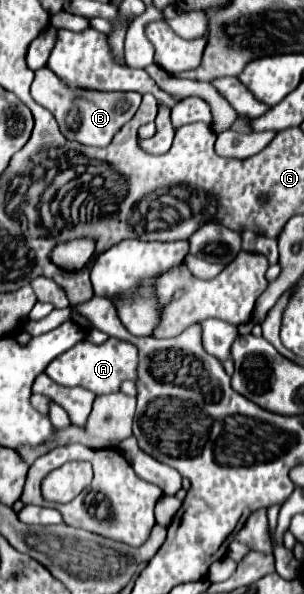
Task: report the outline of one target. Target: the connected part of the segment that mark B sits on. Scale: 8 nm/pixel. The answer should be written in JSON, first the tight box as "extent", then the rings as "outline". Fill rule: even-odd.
{"extent":[31,68,141,148],"outline":[[[47,68],[37,70],[35,80],[31,84],[31,94],[35,102],[43,102],[43,106],[47,106],[53,112],[53,116],[61,124],[61,134],[67,140],[75,140],[85,146],[105,148],[111,144],[113,136],[121,130],[121,126],[135,116],[141,104],[141,94],[97,94],[97,92],[87,94],[87,92],[91,90],[67,90],[61,84],[61,80]]]}

